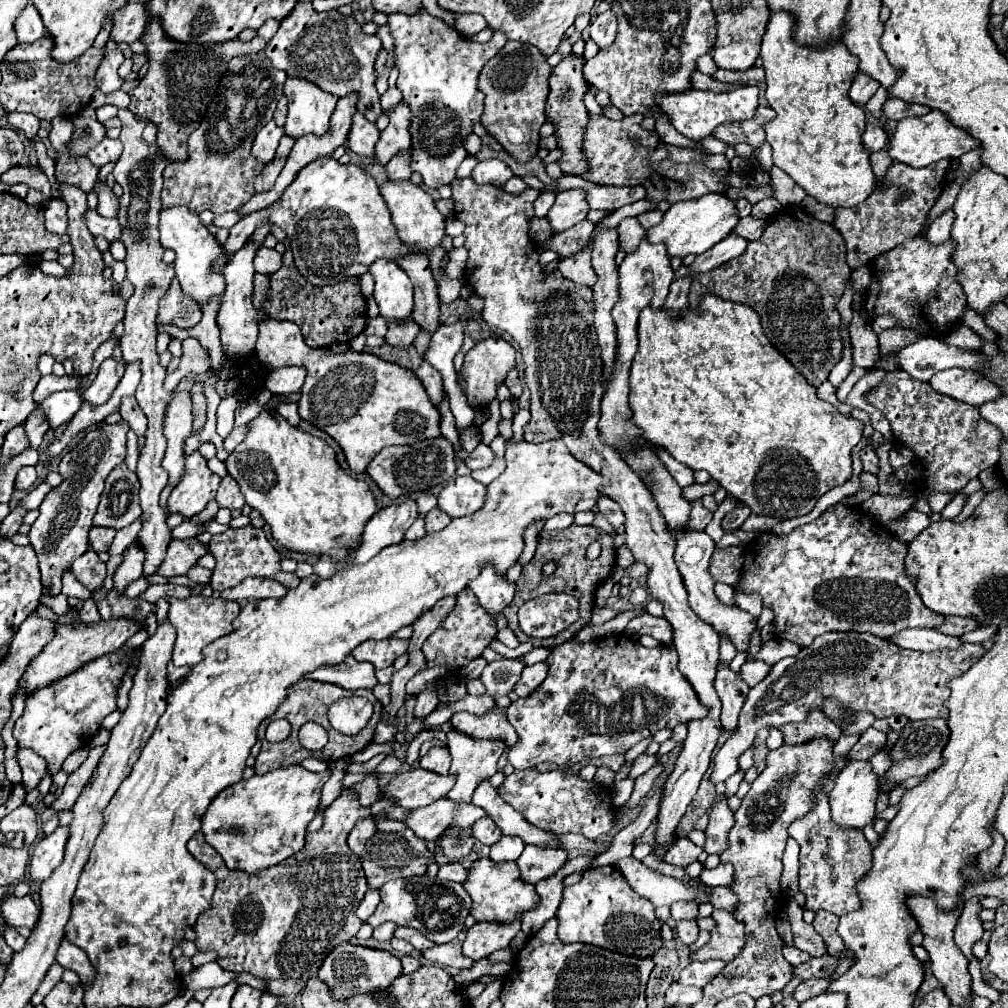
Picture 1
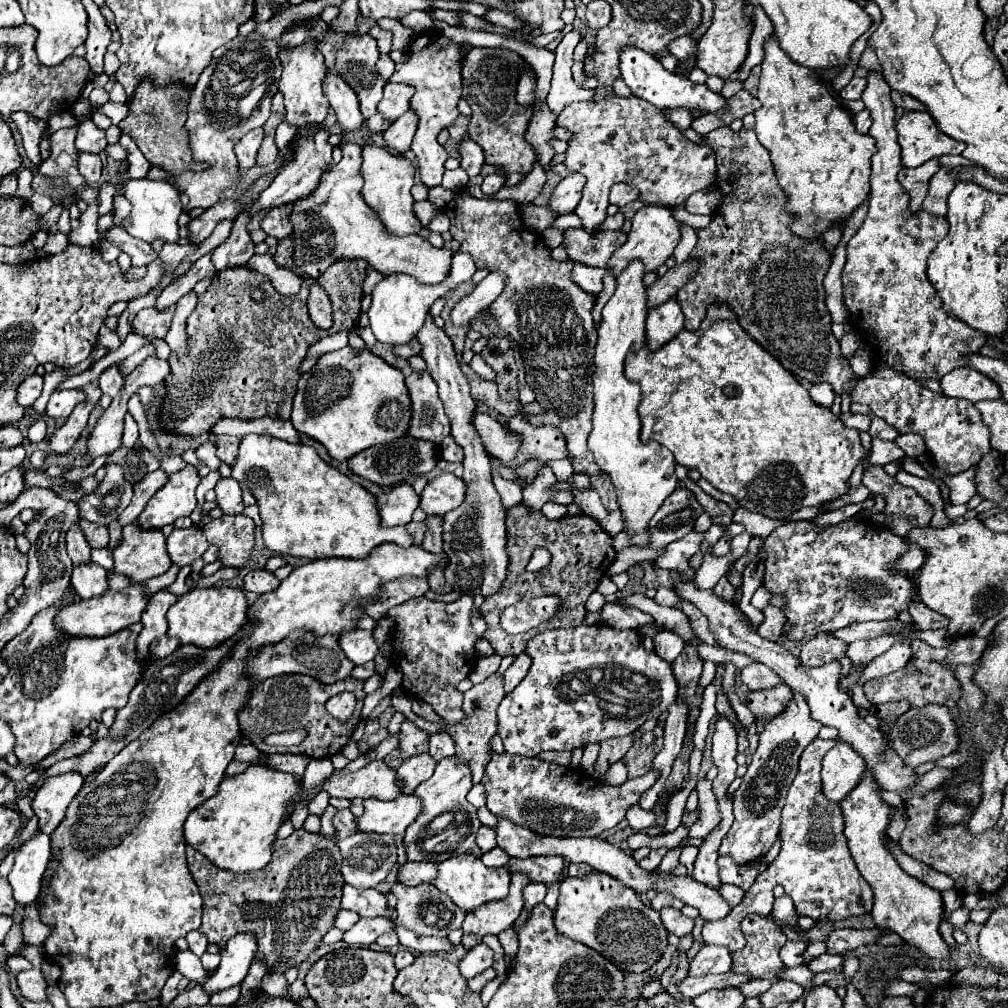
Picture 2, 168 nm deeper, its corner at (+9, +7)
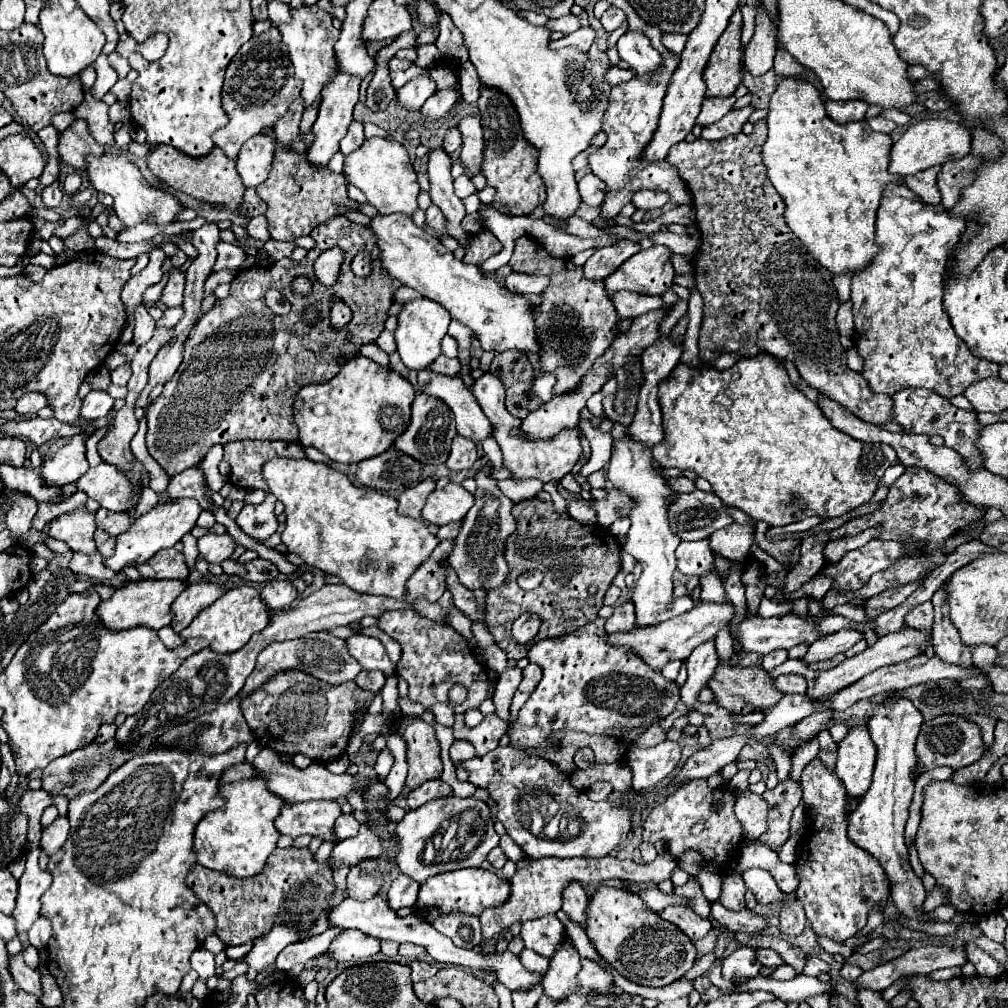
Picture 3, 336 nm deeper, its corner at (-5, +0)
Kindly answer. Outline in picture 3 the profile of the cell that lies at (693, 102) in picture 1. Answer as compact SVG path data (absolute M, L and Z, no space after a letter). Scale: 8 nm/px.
M626 31L618 43L620 57L636 71L636 75L650 73L658 67L660 53L652 47L650 39L642 31Z

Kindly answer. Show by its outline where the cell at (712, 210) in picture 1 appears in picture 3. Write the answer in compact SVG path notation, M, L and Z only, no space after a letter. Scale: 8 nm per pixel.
M654 245L642 249L622 269L616 269L604 279L606 293L612 297L618 291L634 291L640 295L662 295L674 283L674 269L670 263L670 249Z

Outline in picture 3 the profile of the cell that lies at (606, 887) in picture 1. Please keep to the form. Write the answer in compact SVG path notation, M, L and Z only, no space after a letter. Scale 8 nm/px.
M600 887L588 905L586 933L604 961L622 977L648 987L664 987L678 981L696 961L694 943L672 923L646 909L644 901L626 889Z

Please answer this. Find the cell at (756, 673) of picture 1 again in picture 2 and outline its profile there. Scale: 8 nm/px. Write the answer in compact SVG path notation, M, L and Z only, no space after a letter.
M752 662L746 668L742 668L740 680L750 690L764 690L764 688L772 688L772 686L782 684L780 678L776 674L772 674L772 670L768 670L768 666L764 666L762 662Z

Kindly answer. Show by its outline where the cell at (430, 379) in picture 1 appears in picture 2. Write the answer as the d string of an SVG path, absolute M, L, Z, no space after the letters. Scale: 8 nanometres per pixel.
M424 370L412 372L406 378L406 386L412 400L412 422L408 428L408 436L442 444L442 440L450 434L450 426L438 396L436 382Z

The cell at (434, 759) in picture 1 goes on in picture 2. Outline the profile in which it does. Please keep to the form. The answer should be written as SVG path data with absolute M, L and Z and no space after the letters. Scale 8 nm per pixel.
M428 752L406 758L398 768L400 780L404 782L404 794L412 794L420 782L428 780L434 774L434 766L436 766L436 760Z

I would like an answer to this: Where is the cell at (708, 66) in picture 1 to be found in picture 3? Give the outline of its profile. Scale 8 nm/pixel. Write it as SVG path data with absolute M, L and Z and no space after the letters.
M662 33L662 45L666 49L674 49L676 53L680 53L684 49L686 43L686 35L676 35L676 33Z

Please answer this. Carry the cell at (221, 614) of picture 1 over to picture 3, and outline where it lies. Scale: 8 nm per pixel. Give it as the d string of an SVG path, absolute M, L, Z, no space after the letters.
M244 585L244 587L236 587L230 589L226 595L222 595L216 605L210 605L206 609L202 609L202 613L198 613L198 617L180 633L182 639L188 637L204 637L210 641L210 649L216 653L234 653L238 649L242 649L250 637L258 631L262 631L270 621L270 613L268 607L264 605L258 589Z

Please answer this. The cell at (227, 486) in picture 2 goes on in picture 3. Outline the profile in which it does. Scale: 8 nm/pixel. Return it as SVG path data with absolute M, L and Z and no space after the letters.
M266 495L266 499L260 505L246 505L240 511L236 523L246 535L266 541L272 533L276 533L276 527L278 527L278 517L274 515L274 503L276 503L276 497Z

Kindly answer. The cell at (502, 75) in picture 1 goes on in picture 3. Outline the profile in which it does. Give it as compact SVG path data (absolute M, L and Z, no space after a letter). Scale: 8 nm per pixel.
M480 89L478 99L482 129L484 129L484 151L482 151L482 167L480 173L486 177L486 183L496 189L494 209L506 215L530 215L538 205L546 201L546 187L536 173L534 149L526 145L522 137L522 129L518 125L518 115L514 107L502 93L494 89Z

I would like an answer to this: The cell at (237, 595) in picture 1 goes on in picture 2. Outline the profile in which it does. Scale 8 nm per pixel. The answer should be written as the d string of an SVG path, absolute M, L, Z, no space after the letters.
M252 570L244 576L244 588L256 594L266 594L276 590L276 586L280 584L280 580L268 572L268 570Z

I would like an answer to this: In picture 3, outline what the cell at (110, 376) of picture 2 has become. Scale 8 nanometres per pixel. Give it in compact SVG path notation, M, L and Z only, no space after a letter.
M128 363L116 367L116 369L110 373L112 383L114 383L114 385L126 385L128 379L130 379L130 373L132 373L132 371L130 371L130 365L128 365Z

